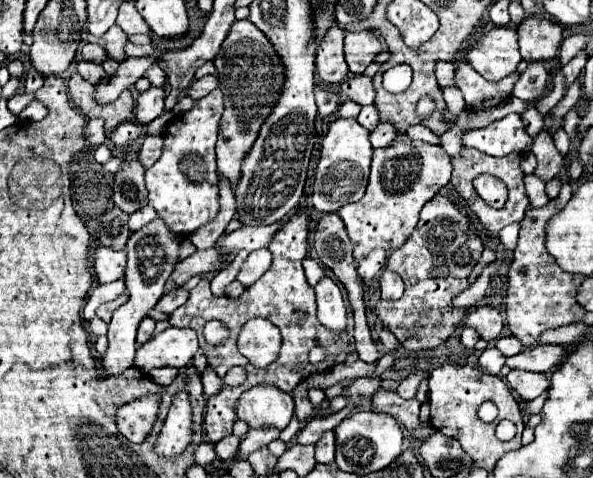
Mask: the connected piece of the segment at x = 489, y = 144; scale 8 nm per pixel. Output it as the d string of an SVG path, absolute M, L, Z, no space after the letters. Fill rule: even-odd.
M511 113L481 129L465 129L461 143L463 147L479 149L491 157L505 157L513 151L529 153L533 147L533 139L527 135L517 113Z

